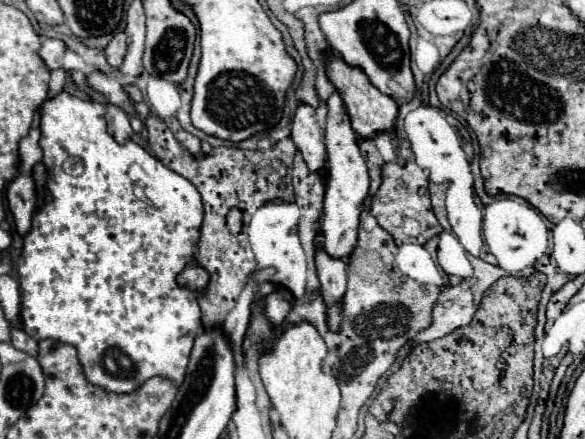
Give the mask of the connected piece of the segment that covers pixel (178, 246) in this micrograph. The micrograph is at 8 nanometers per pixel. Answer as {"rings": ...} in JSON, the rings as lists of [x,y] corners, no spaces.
{"rings":[[[61,91],[49,99],[45,99],[39,105],[39,129],[41,129],[41,139],[39,145],[43,149],[43,165],[47,169],[47,187],[51,193],[51,203],[43,205],[37,215],[33,215],[31,221],[31,231],[25,235],[21,259],[17,263],[19,271],[19,287],[21,287],[21,325],[25,333],[29,333],[33,339],[57,339],[63,343],[69,343],[77,347],[79,351],[79,361],[85,369],[85,377],[93,385],[101,385],[105,391],[113,393],[131,393],[137,387],[141,387],[147,379],[161,375],[171,379],[173,383],[181,385],[185,377],[185,369],[189,363],[189,355],[193,349],[195,337],[203,331],[201,327],[201,309],[195,299],[195,293],[189,291],[187,287],[181,287],[177,283],[177,275],[191,265],[195,253],[197,253],[197,243],[201,235],[201,223],[203,223],[203,203],[197,187],[181,177],[179,173],[167,169],[157,157],[149,155],[143,147],[139,147],[133,141],[127,141],[125,145],[119,145],[113,137],[107,133],[105,125],[105,111],[107,103],[97,103],[97,101],[83,101],[67,91]]]}

